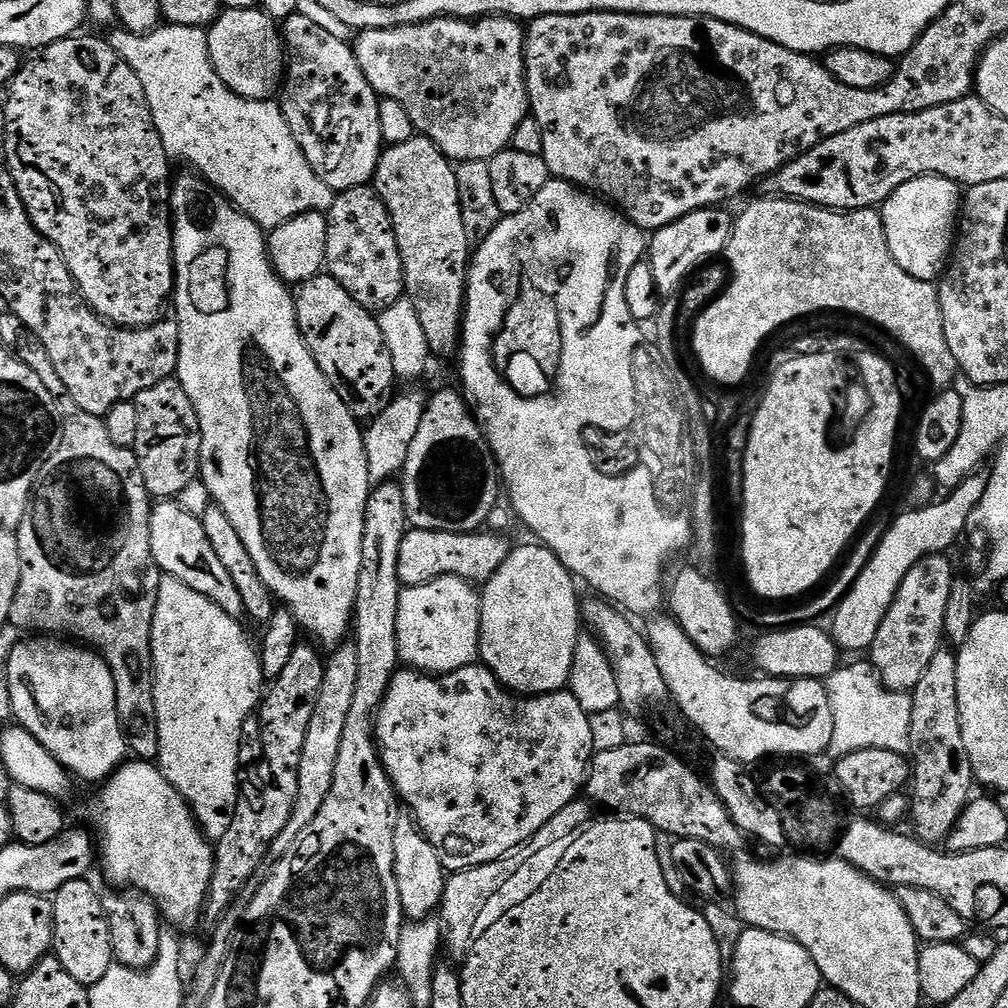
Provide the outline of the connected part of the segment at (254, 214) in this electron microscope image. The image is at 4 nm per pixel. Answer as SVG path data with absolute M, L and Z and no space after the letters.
M165 23L163 26L159 26L153 29L152 32L147 32L144 35L125 30L117 31L118 32L114 33L113 36L110 36L112 48L128 63L130 70L134 70L134 74L138 74L138 82L142 82L142 90L146 90L146 102L150 106L150 114L154 118L154 126L162 138L162 146L166 150L168 157L173 161L181 160L184 166L195 170L199 175L203 176L208 183L219 188L220 191L223 192L237 208L241 208L259 228L265 230L281 228L283 224L290 222L290 218L298 218L298 214L306 214L307 212L327 213L328 209L332 207L333 202L335 202L337 193L333 192L330 186L326 186L326 182L322 182L322 178L318 178L318 174L314 174L310 162L306 162L306 154L302 154L298 142L294 142L294 134L290 134L290 126L286 126L286 118L282 114L279 103L277 103L275 99L250 101L230 91L211 64L211 59L208 56L208 33L205 29Z

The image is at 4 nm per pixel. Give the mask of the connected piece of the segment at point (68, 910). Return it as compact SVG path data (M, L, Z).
M91 879L71 880L66 882L51 897L52 913L52 946L58 962L79 984L91 986L104 977L106 970L113 966L110 926L103 912L101 893L91 884Z

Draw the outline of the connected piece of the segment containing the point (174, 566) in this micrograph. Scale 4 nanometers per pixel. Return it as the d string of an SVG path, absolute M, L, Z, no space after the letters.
M160 502L152 509L150 518L150 546L154 560L165 577L190 586L198 594L210 598L226 614L237 618L244 616L242 594L238 594L238 586L234 586L226 566L214 554L214 546L206 538L204 521L187 513L178 502Z

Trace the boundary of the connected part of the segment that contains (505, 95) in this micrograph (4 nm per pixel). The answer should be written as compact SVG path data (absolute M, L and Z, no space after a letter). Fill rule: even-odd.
M439 16L421 24L403 24L397 28L365 28L355 37L354 51L362 74L366 74L366 82L370 82L376 95L402 102L417 133L433 140L444 156L453 162L490 162L511 145L514 130L530 116L524 77L525 39L525 25L510 16Z

